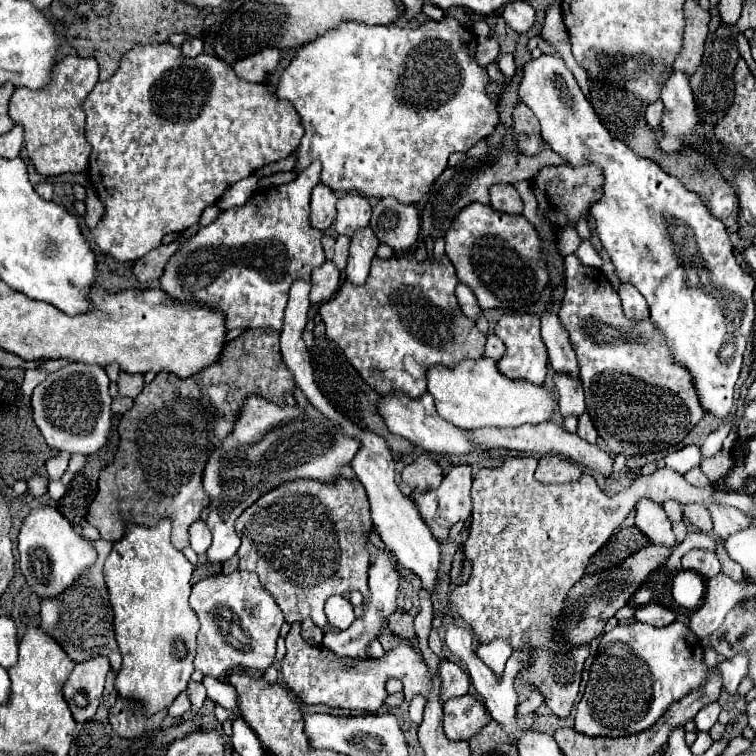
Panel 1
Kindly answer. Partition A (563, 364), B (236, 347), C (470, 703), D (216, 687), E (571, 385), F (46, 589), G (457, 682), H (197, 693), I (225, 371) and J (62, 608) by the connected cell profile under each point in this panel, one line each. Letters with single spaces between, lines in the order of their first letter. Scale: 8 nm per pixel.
A
B I
C
D
E
F
G
H
J

